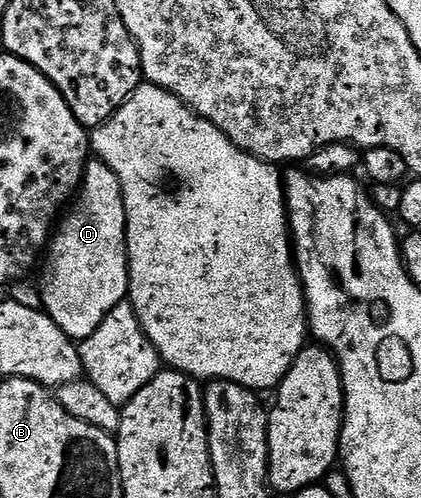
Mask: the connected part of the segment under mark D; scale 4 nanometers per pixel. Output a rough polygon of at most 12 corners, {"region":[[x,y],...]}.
{"region":[[87,160],[42,308],[75,343],[127,300],[124,191]]}

